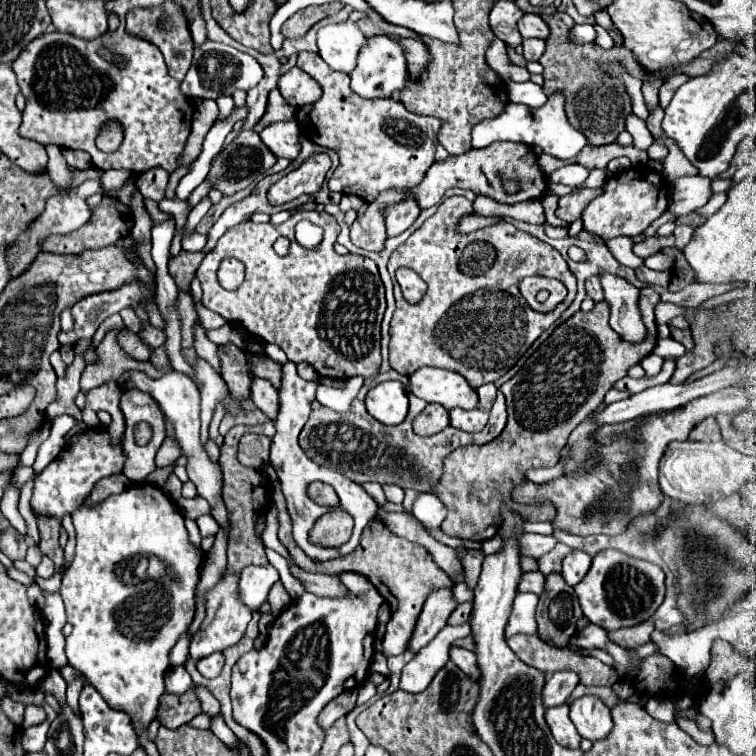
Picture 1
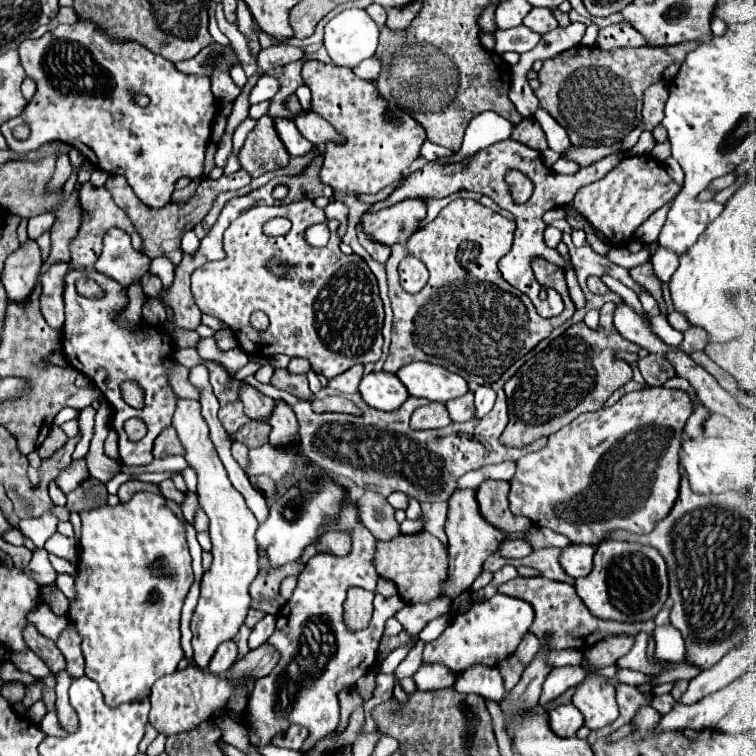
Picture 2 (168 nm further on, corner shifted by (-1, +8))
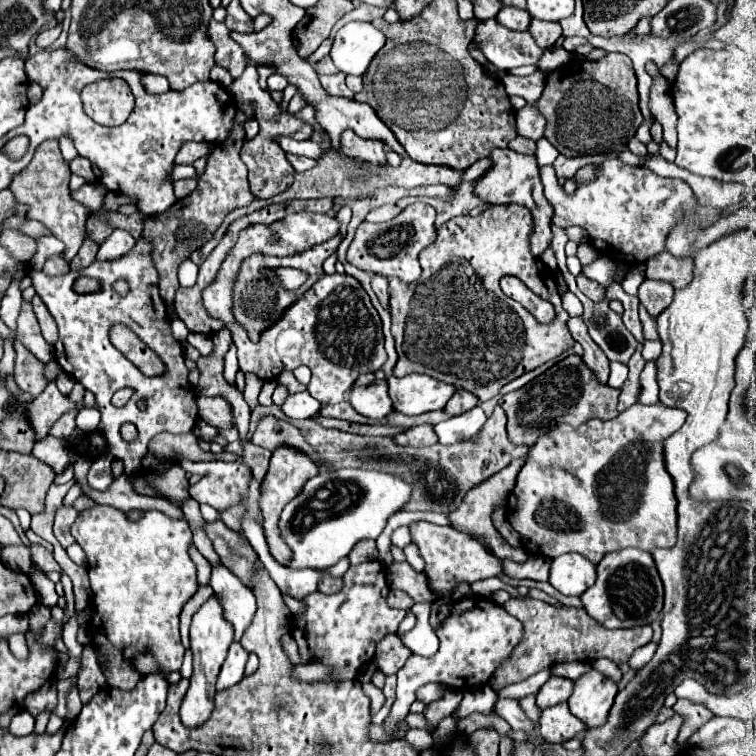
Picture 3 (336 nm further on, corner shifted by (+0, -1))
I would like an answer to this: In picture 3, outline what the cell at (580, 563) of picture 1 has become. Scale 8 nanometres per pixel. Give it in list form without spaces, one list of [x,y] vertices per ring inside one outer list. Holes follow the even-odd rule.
[[[562,554],[552,560],[550,584],[566,596],[580,596],[594,580],[596,566],[580,554]]]

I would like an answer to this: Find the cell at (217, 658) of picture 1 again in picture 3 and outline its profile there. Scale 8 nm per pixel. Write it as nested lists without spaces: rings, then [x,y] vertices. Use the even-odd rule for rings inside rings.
[[[232,642],[230,650],[228,650],[228,656],[222,664],[222,670],[218,674],[216,690],[224,690],[224,688],[230,688],[236,682],[240,682],[244,678],[246,660],[248,660],[248,652],[240,646],[240,642]]]

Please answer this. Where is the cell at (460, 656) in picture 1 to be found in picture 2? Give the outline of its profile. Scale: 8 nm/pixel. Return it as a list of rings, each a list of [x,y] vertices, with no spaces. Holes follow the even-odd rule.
[[[477,665],[475,669],[467,669],[467,673],[457,675],[455,681],[455,691],[469,695],[481,695],[485,699],[497,701],[501,703],[507,695],[505,687],[503,687],[503,677],[499,675],[497,669],[487,669],[485,665]]]

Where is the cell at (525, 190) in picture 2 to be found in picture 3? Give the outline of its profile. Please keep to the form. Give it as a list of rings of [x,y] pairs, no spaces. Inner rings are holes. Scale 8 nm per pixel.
[[[508,204],[508,205],[490,205],[490,207],[478,216],[456,216],[452,220],[448,220],[446,224],[442,224],[438,228],[438,236],[436,240],[422,250],[420,254],[420,264],[422,264],[422,278],[414,284],[404,284],[400,278],[390,278],[390,314],[392,314],[392,336],[396,340],[396,352],[398,352],[398,362],[394,366],[394,376],[406,376],[406,374],[412,374],[412,372],[420,372],[420,374],[428,374],[436,380],[442,380],[442,382],[448,382],[448,384],[454,384],[456,388],[460,390],[470,390],[480,402],[484,400],[490,400],[494,398],[500,388],[504,384],[508,384],[510,380],[522,376],[524,372],[528,370],[534,370],[538,368],[540,364],[556,358],[558,354],[562,354],[566,348],[570,348],[574,344],[568,328],[566,328],[566,322],[568,322],[568,312],[562,308],[562,300],[560,300],[560,294],[558,294],[558,286],[556,282],[546,282],[546,278],[550,280],[550,272],[546,270],[546,266],[530,254],[528,250],[528,232],[530,232],[530,216],[528,216],[528,210],[520,204]],[[504,274],[514,274],[518,276],[534,294],[542,296],[544,300],[552,302],[554,304],[554,310],[556,310],[556,320],[552,324],[540,324],[540,322],[534,322],[532,314],[528,314],[528,310],[524,306],[520,306],[518,302],[512,302],[512,298],[508,298],[500,286],[498,286],[498,280],[504,276]]]

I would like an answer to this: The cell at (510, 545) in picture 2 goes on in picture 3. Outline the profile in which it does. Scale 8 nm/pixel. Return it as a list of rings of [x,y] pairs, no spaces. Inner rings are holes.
[[[412,522],[410,526],[410,534],[412,540],[418,544],[420,554],[426,562],[426,574],[428,574],[428,582],[432,590],[438,590],[438,594],[442,594],[442,598],[448,598],[452,586],[456,582],[476,582],[476,580],[484,580],[490,576],[498,576],[502,574],[502,560],[494,554],[490,554],[478,540],[470,538],[464,532],[454,530],[452,526],[438,526],[438,524],[430,524],[430,522]]]

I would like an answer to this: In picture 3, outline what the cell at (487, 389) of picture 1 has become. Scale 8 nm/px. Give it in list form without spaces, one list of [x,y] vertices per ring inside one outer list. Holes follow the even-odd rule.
[[[478,404],[472,410],[464,412],[462,416],[452,416],[452,418],[436,424],[434,430],[438,434],[440,444],[456,444],[456,442],[462,442],[462,440],[474,436],[484,426],[484,422],[486,422],[486,414]]]

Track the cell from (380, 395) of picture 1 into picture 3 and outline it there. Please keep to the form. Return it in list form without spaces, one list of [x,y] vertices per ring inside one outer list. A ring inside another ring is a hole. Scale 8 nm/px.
[[[376,380],[370,386],[352,388],[348,396],[350,396],[350,404],[354,406],[358,414],[374,418],[374,420],[382,420],[394,410],[392,400],[388,396],[386,380]]]

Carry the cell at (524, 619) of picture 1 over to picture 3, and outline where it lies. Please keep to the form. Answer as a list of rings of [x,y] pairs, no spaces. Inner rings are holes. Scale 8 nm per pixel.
[[[474,594],[452,604],[452,614],[440,624],[440,628],[436,628],[436,634],[440,638],[440,650],[432,658],[412,654],[396,674],[396,700],[390,708],[388,718],[382,722],[388,736],[394,736],[400,730],[406,714],[410,712],[410,704],[416,700],[416,690],[420,686],[440,682],[456,690],[468,690],[486,684],[498,670],[498,666],[502,666],[502,662],[510,658],[514,646],[518,646],[518,642],[522,640],[522,622],[510,616],[502,606]]]

